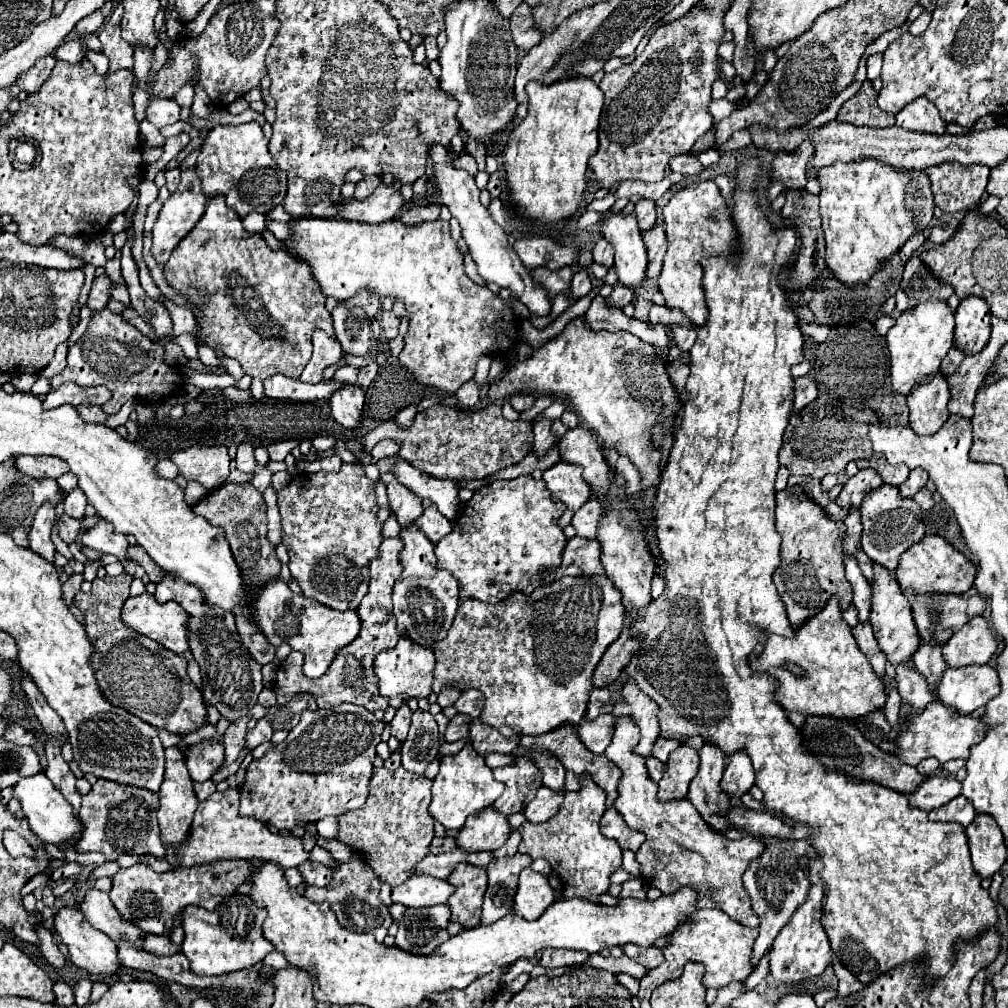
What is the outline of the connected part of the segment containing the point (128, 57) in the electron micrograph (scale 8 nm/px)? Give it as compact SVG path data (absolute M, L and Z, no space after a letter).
M118 4L112 12L112 16L108 18L108 22L102 26L102 30L98 32L98 38L104 46L104 56L110 60L110 70L116 72L116 70L132 70L134 66L134 50L128 42L122 40L120 36L120 20L122 20L122 4Z

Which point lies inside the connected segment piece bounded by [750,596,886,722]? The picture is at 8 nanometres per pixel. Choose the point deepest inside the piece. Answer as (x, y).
(839, 683)

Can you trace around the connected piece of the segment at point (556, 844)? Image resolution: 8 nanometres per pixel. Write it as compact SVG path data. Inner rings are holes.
M582 776L580 778L580 790L578 792L566 792L564 794L564 802L558 810L556 816L552 816L548 822L542 824L530 824L524 822L518 832L522 834L522 842L518 852L520 854L528 854L530 858L544 858L550 862L552 870L560 874L562 884L564 884L564 898L584 898L584 900L592 900L594 904L600 904L600 896L608 892L610 888L610 876L622 866L622 850L618 846L616 840L608 840L600 834L600 818L602 812L606 810L604 806L606 802L606 792L602 792L602 788L598 788L598 784L594 784L594 780L590 780L590 776Z

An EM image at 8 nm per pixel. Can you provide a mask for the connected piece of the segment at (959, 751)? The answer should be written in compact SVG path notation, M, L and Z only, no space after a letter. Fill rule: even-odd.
M932 700L926 710L916 716L916 718L904 718L910 712L910 708L904 704L900 708L900 736L894 740L898 744L898 758L904 764L916 766L918 762L922 762L924 758L936 758L938 762L948 762L952 758L962 758L966 760L966 756L970 756L970 748L974 744L978 744L978 740L982 740L982 736L986 736L986 722L976 720L972 716L962 716L960 712L954 712L954 708L946 708L940 700Z

